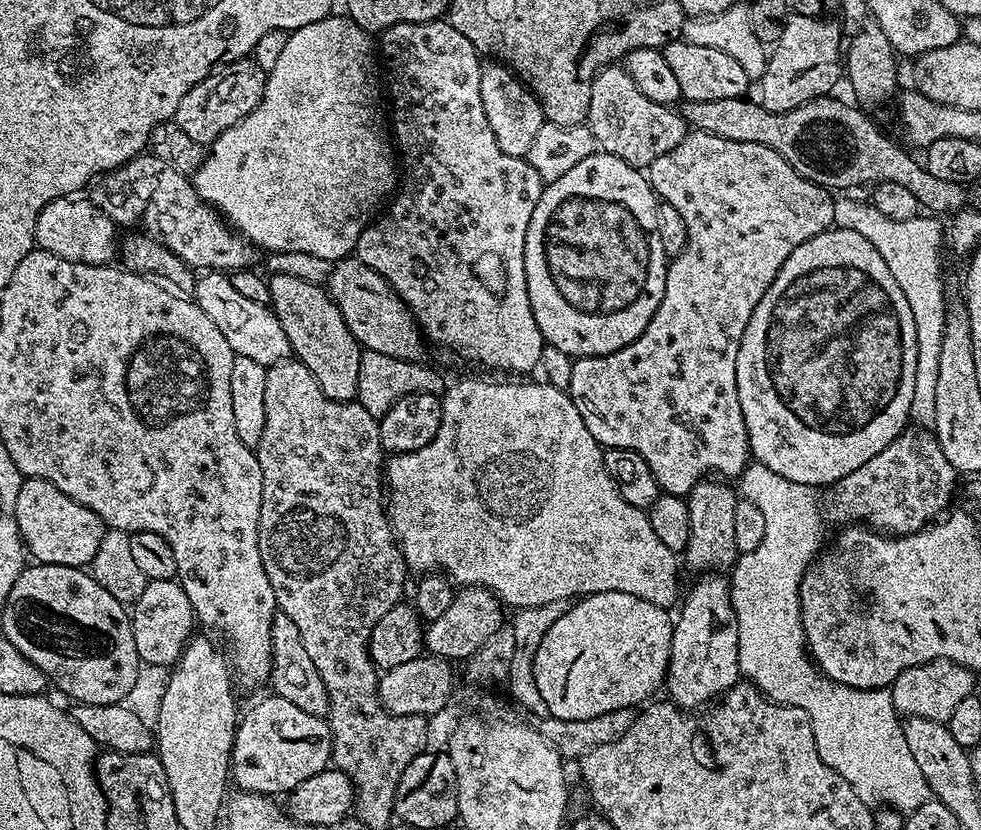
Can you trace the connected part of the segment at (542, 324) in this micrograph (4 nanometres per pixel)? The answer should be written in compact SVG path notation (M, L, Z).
M595 151L591 156L582 158L578 166L566 170L562 178L550 180L540 191L538 206L534 206L534 214L530 214L530 226L526 230L526 250L524 251L524 269L526 270L526 290L530 298L530 310L534 310L534 322L538 322L538 330L542 330L542 338L549 349L557 348L567 358L581 356L605 356L611 352L630 346L650 326L650 318L658 310L662 302L662 294L666 290L666 274L669 257L662 250L662 238L658 238L658 197L645 173L639 168L622 162L622 158L614 158L609 152Z

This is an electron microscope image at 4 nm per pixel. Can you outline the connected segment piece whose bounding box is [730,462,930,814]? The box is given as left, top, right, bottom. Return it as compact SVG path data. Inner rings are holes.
M749 462L744 468L744 473L738 478L738 492L743 499L754 502L754 506L758 506L758 510L762 510L762 515L766 517L766 534L762 538L762 543L758 545L758 550L737 555L736 562L730 569L732 605L734 606L734 614L738 618L738 662L740 663L741 677L745 681L755 684L774 703L793 704L795 708L806 710L806 714L812 723L814 742L818 746L818 754L822 758L822 762L826 762L826 766L830 766L830 770L838 770L838 774L842 774L842 778L846 778L846 782L850 782L854 794L858 794L858 798L862 798L865 804L872 806L875 805L875 800L881 800L879 802L881 805L891 806L901 814L918 810L918 806L922 806L930 799L928 783L926 778L922 778L922 770L918 770L918 762L914 762L914 754L910 754L910 746L906 746L904 726L892 701L891 691L888 688L851 688L850 686L842 686L838 682L834 682L816 667L804 638L802 614L800 613L800 583L805 572L808 571L809 566L812 565L813 560L816 559L821 551L820 531L823 530L824 524L826 525L825 517L822 515L821 497L820 500L816 497L817 489L810 484L790 482L790 478L782 478L782 474L774 474L774 470L770 470L770 466L762 466L755 462Z

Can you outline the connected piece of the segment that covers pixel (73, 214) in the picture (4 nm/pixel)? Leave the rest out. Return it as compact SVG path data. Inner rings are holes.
M63 196L47 204L42 214L38 214L36 248L58 254L58 258L66 258L66 262L111 265L118 256L118 225L91 199L76 199L80 198Z

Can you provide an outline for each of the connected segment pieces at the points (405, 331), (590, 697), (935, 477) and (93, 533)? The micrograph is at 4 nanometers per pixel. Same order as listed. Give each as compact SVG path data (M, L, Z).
M345 258L331 265L326 287L361 349L390 354L390 358L415 362L421 359L426 340L420 325L413 320L412 313L402 303L398 293L388 285L386 278L382 278L382 274L370 270L370 266L366 266L361 260Z
M596 592L593 596L585 596L577 599L570 610L558 622L550 626L546 636L542 640L538 652L534 655L533 674L538 684L538 691L548 707L548 715L556 719L592 719L599 715L610 714L611 711L622 710L623 708L635 709L635 704L643 705L651 701L656 691L661 691L668 675L668 659L670 658L670 642L672 641L673 617L669 609L659 608L642 598L634 598L634 594L622 594L621 592Z
M912 426L895 436L886 450L874 454L866 466L858 466L854 474L846 474L846 478L831 485L829 492L832 493L828 500L826 496L826 516L831 523L833 520L839 526L860 525L890 536L909 536L919 528L927 528L937 517L947 513L958 492L956 479L958 473L946 454L942 454L942 446L936 441L935 431L924 426Z
M25 478L18 490L18 498L10 510L24 541L27 555L38 564L57 564L71 568L84 568L91 565L98 545L102 542L106 525L94 510L74 502L58 486L42 478Z

